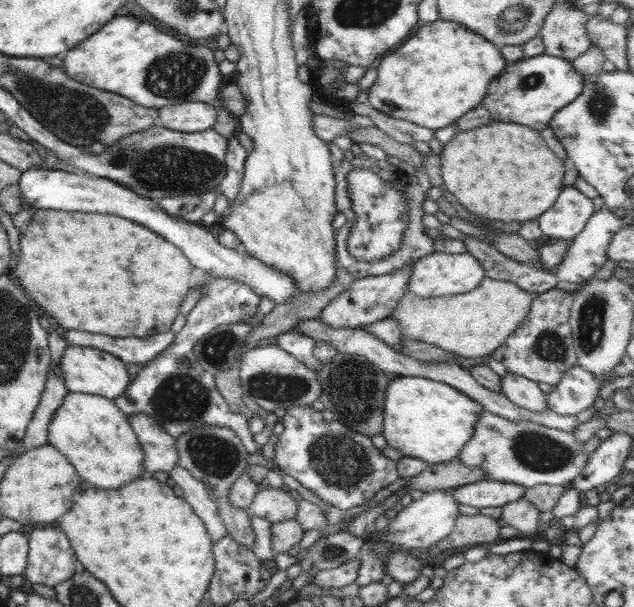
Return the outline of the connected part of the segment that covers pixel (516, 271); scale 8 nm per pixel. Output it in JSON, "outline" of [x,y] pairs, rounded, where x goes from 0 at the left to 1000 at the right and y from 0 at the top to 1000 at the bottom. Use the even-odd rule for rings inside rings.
{"outline":[[[733,387],[727,395],[741,417],[760,440],[768,456],[779,461],[809,465],[830,481],[858,483],[880,468],[880,458],[874,448],[858,446],[836,435],[814,432],[773,402],[754,390]]]}

